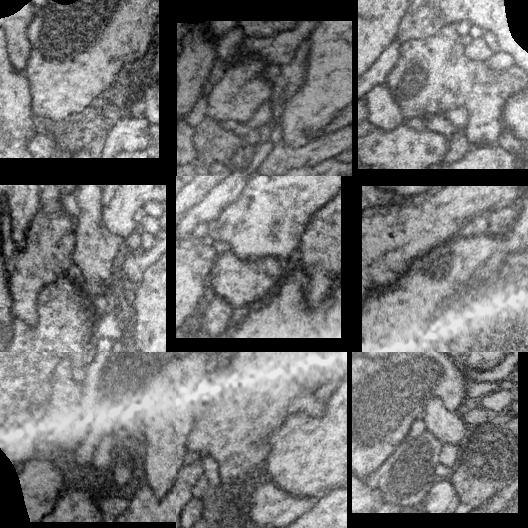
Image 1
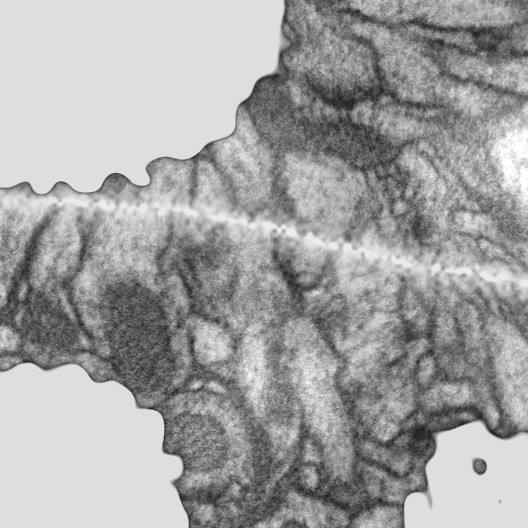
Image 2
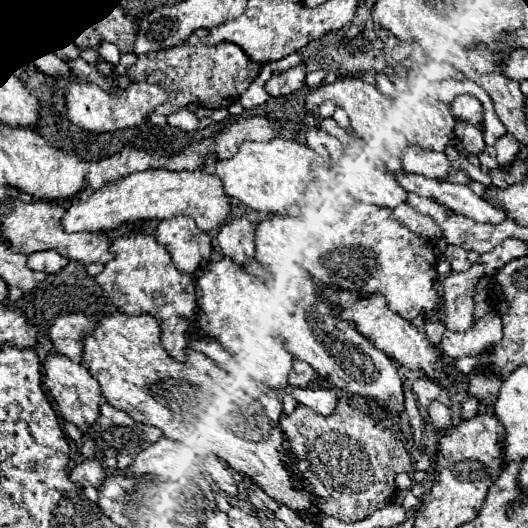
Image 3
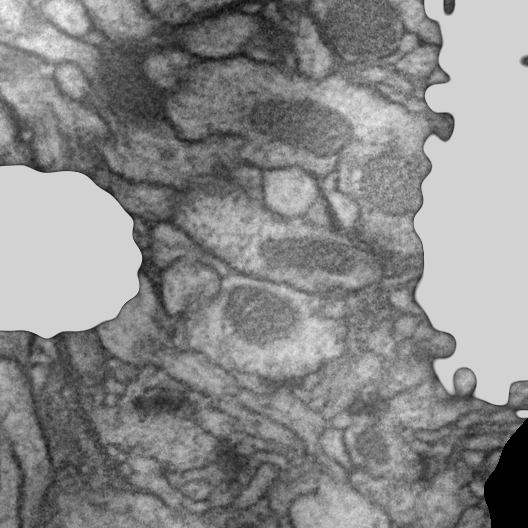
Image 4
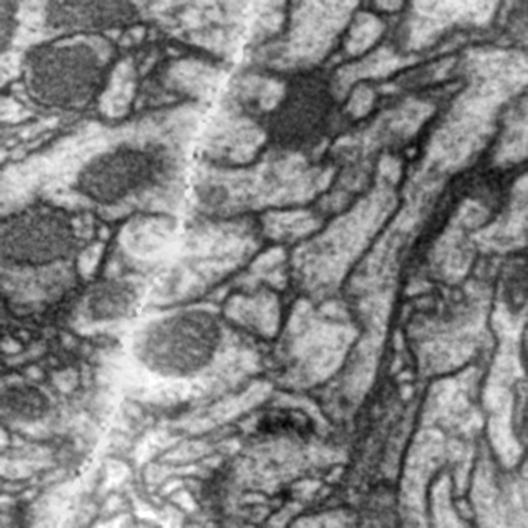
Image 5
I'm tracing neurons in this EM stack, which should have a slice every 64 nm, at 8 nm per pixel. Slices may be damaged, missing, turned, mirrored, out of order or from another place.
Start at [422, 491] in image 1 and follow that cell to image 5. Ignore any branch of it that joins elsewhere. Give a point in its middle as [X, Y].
[152, 95]

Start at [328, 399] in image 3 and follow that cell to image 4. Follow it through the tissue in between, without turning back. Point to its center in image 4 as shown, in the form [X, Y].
[346, 210]

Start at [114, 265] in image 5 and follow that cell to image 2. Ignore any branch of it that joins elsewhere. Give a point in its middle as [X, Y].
[226, 370]

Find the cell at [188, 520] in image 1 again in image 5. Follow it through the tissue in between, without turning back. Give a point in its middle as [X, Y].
[360, 106]

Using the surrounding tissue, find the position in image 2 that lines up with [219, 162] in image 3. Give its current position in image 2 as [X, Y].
[301, 156]

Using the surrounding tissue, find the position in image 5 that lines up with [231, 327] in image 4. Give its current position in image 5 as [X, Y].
[213, 352]

